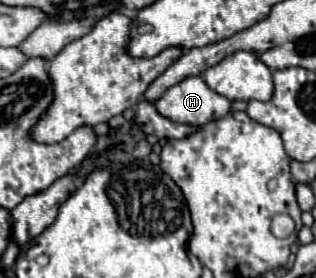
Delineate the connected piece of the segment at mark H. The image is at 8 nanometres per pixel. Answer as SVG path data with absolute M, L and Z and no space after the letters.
M200 76L184 78L154 102L156 110L180 124L200 126L230 112L230 100L216 94Z

